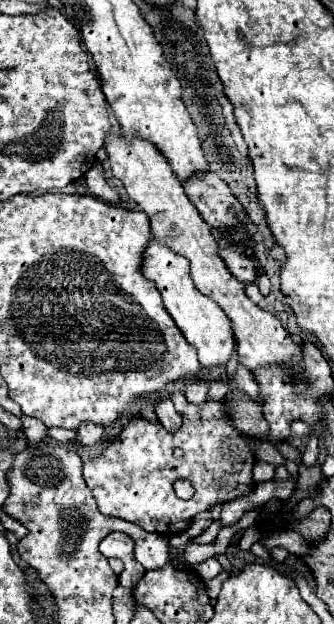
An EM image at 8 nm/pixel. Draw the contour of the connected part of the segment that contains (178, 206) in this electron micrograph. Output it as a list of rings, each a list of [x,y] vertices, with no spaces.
[[[113,130],[107,132],[103,148],[111,164],[111,174],[123,182],[129,198],[135,200],[143,212],[147,212],[153,238],[169,244],[177,254],[185,256],[191,262],[191,276],[195,286],[205,296],[215,300],[231,320],[239,362],[245,364],[249,370],[273,364],[289,364],[299,368],[301,344],[293,340],[293,336],[271,312],[253,304],[245,294],[245,284],[229,274],[225,262],[219,256],[219,246],[211,228],[205,224],[205,220],[185,194],[183,182],[177,178],[167,158],[149,140],[141,140],[139,136],[127,138],[121,132],[115,134]]]

